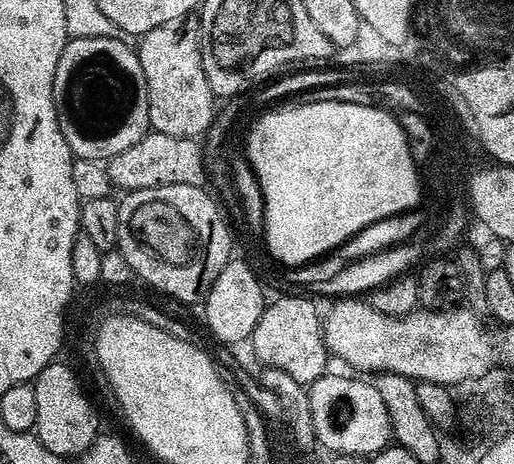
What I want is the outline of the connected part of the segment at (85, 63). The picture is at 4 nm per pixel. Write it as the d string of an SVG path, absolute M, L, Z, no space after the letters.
M82 37L81 39L69 38L68 44L62 49L62 57L58 57L58 69L54 73L54 105L58 113L58 125L62 129L62 137L66 137L66 145L71 149L73 156L77 159L94 159L107 161L114 158L122 149L130 149L130 145L138 145L142 137L148 134L150 128L150 109L146 101L146 77L142 77L142 65L138 61L135 50L128 43L115 41L108 43L110 37Z

